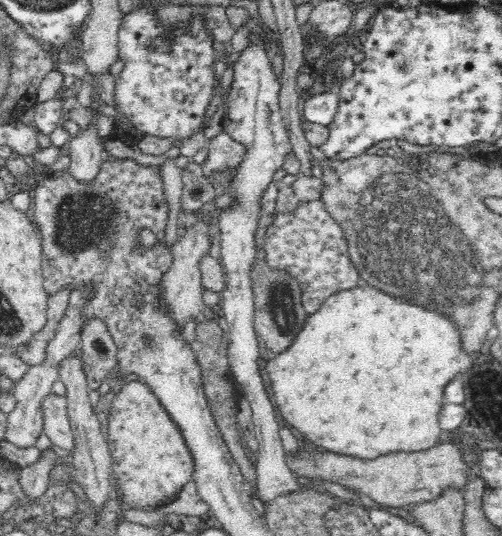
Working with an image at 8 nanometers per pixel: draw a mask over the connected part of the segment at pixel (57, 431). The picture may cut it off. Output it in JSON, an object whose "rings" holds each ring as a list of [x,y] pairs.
{"rings":[[[49,394],[43,402],[44,430],[45,436],[51,440],[53,446],[63,450],[73,451],[75,439],[70,418],[66,409],[66,396]]]}

